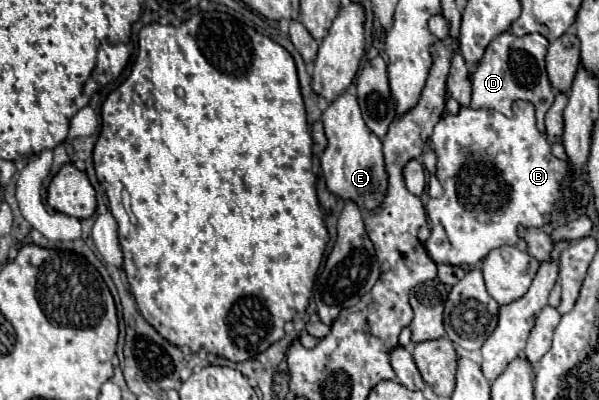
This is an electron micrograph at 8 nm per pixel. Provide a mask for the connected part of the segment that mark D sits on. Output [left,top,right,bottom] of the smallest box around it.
[470,33,554,135]

